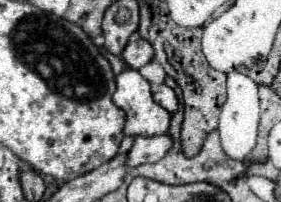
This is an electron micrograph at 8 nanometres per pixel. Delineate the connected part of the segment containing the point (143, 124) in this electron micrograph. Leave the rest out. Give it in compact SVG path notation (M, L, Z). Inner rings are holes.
M124 69L116 77L112 101L126 113L124 133L128 137L164 135L170 127L170 113L152 99L150 83L136 69Z

